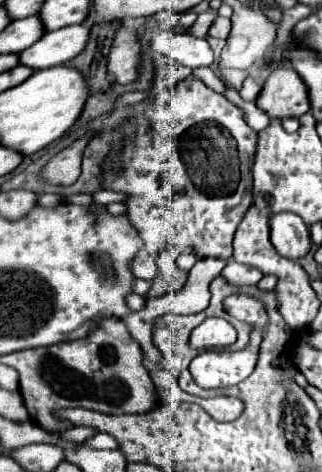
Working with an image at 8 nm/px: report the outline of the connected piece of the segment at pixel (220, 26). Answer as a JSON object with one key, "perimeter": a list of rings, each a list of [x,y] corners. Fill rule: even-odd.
{"perimeter":[[[219,17],[219,19],[213,23],[213,27],[209,29],[209,35],[211,35],[211,37],[219,37],[219,39],[227,39],[229,31],[231,31],[231,21]]]}

